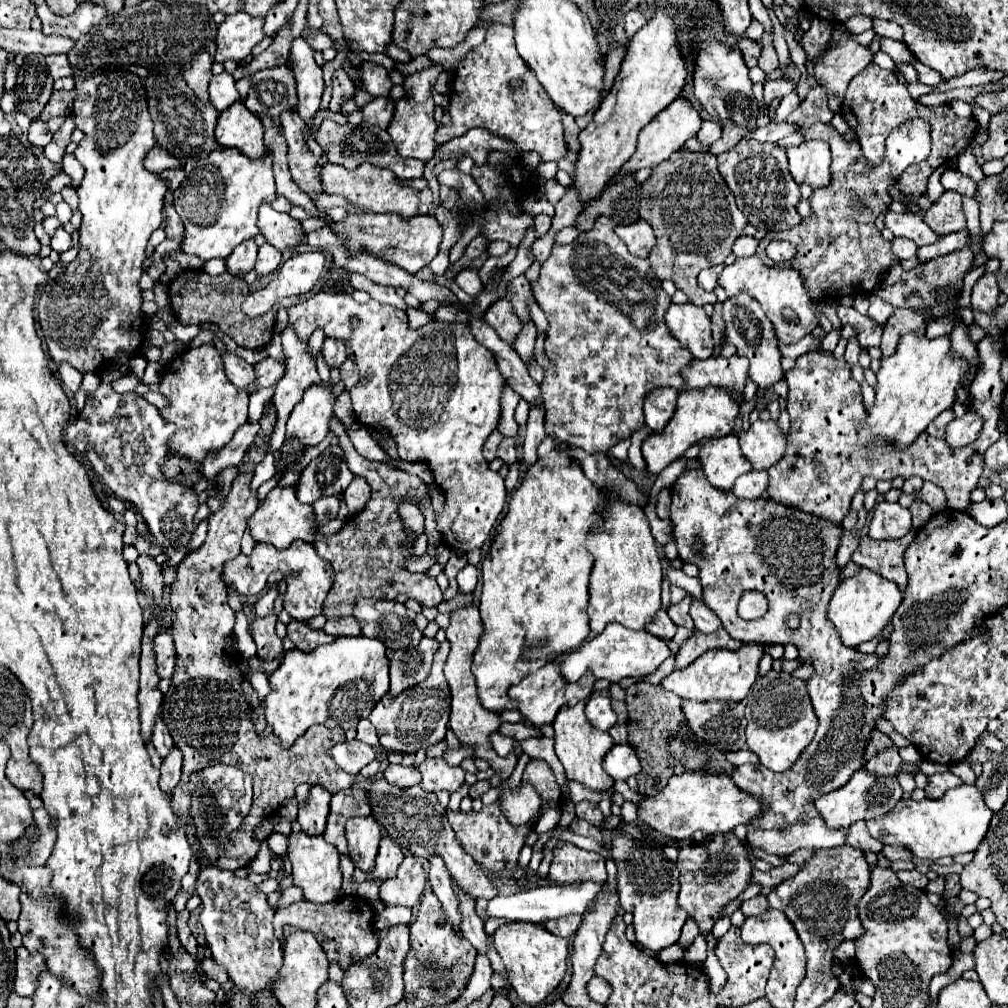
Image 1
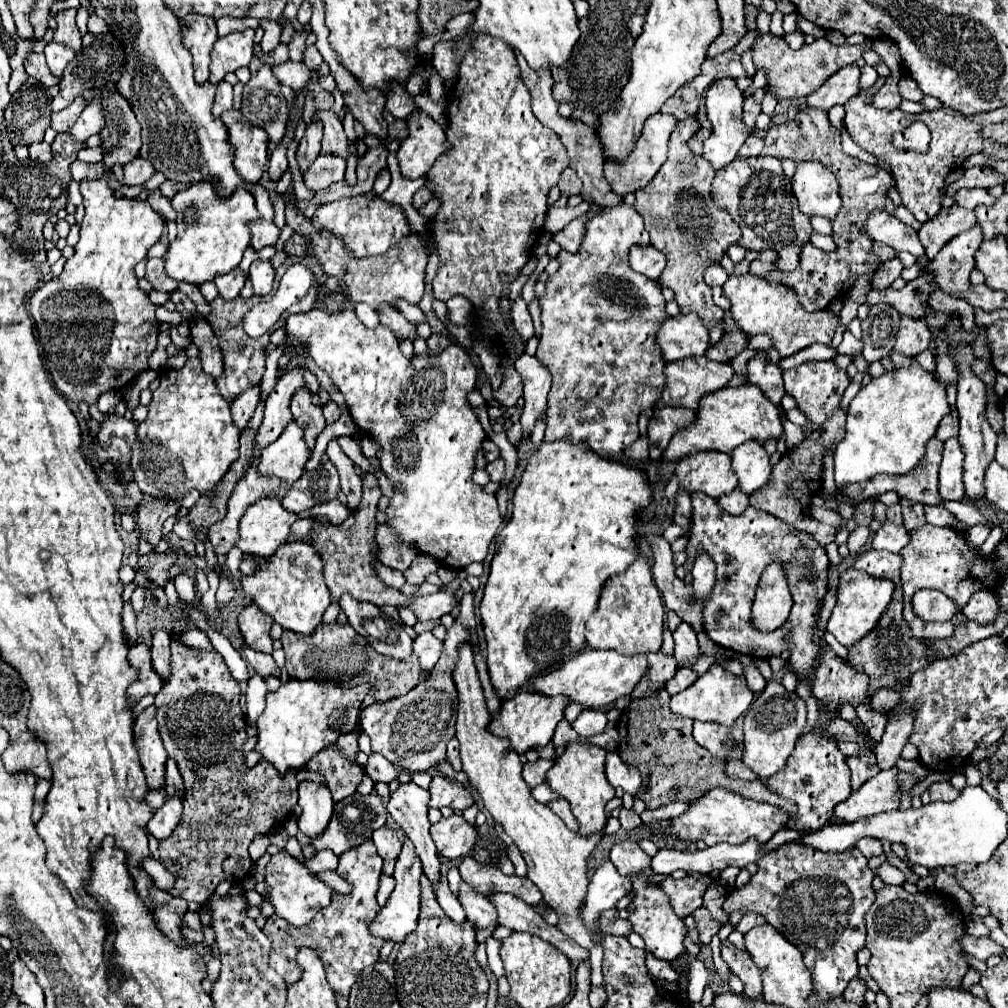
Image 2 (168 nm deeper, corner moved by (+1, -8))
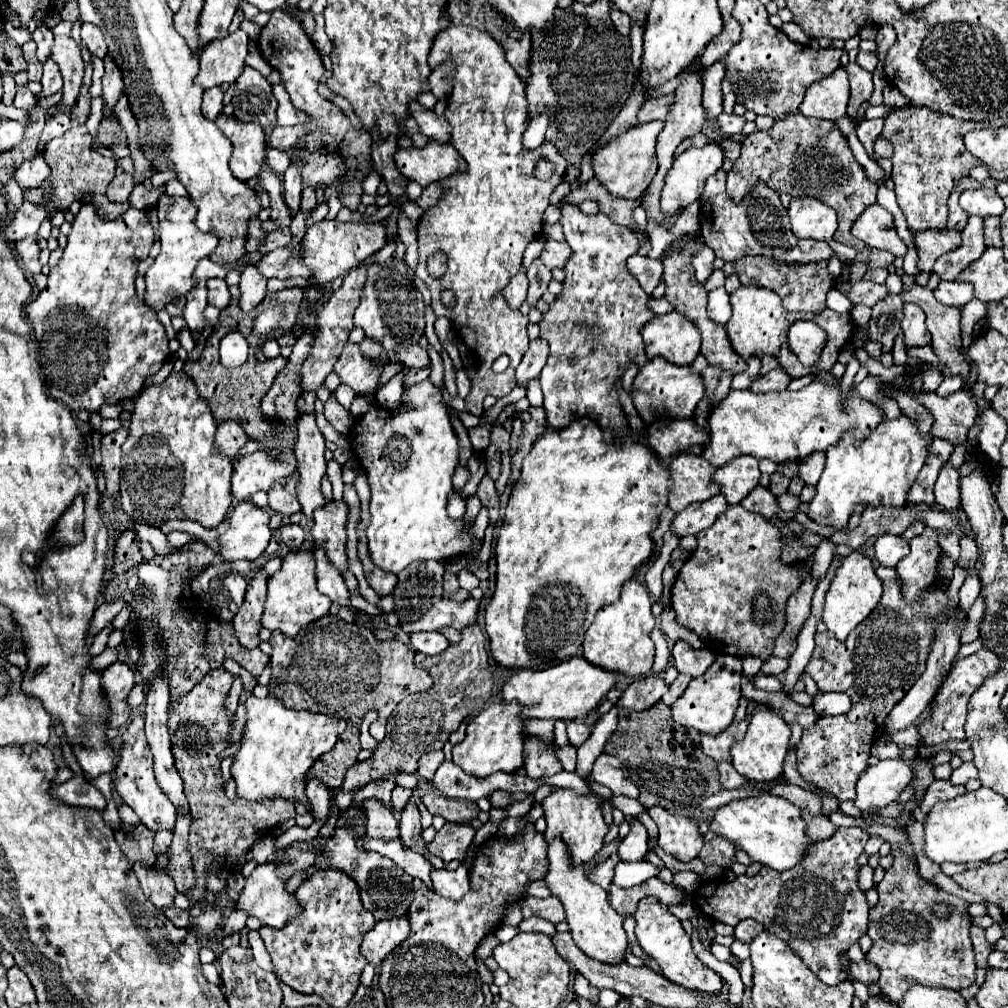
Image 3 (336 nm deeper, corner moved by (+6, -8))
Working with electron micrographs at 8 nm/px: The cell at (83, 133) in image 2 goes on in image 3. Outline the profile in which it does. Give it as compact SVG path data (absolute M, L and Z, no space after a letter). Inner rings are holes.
M110 54L104 58L104 64L106 64L106 72L104 72L104 78L102 78L102 88L104 88L102 100L104 100L104 104L108 108L114 108L118 98L120 98L120 94L122 94L122 88L124 88L122 72L116 66L116 62L112 60Z

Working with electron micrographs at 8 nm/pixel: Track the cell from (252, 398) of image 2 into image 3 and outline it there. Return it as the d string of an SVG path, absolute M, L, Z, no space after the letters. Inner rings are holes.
M224 422L224 424L218 426L214 444L216 444L216 450L222 456L228 456L230 460L234 460L236 452L246 444L246 440L248 440L248 436L240 428L240 424L236 424L236 422Z

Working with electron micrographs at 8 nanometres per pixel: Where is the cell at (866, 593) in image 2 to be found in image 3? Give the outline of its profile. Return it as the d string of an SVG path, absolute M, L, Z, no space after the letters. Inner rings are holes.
M852 552L850 556L842 560L842 564L838 566L830 582L830 588L826 592L824 610L822 610L822 620L828 626L828 630L836 634L838 640L846 640L850 630L856 628L874 610L880 596L882 596L882 582L876 576L870 558L864 556L862 552Z

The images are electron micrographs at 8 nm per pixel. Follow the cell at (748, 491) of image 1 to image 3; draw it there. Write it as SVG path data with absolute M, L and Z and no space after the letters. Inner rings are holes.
M714 496L706 502L700 502L700 504L690 504L688 508L684 508L684 512L676 514L674 520L670 522L670 532L676 536L676 538L684 538L684 536L690 536L690 534L698 534L706 528L710 528L716 518L728 508L724 496Z

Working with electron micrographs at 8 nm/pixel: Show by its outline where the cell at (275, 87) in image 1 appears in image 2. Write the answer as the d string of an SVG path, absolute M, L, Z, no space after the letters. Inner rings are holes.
M261 66L245 84L241 114L269 134L271 144L279 144L287 124L287 100L281 94L281 82L269 66Z

